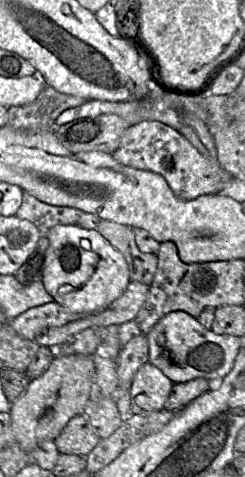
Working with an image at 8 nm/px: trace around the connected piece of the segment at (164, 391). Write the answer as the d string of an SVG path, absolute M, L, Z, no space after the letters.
M146 363L137 371L131 388L131 409L134 415L164 410L173 382L161 370Z

